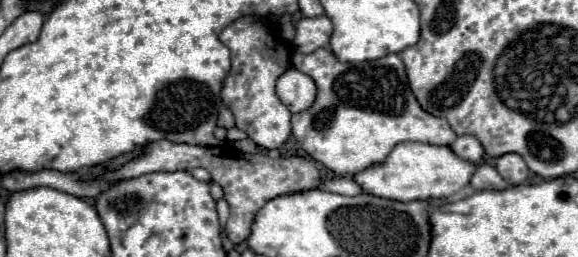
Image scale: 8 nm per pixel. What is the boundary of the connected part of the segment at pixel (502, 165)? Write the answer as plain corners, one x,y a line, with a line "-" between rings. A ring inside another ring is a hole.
505,154
505,156
497,158
495,168
511,186
523,184
529,176
529,168
519,154

